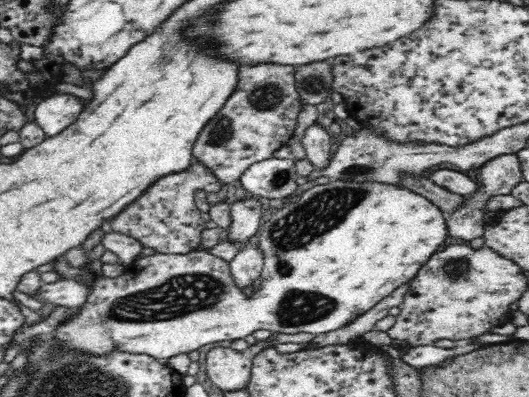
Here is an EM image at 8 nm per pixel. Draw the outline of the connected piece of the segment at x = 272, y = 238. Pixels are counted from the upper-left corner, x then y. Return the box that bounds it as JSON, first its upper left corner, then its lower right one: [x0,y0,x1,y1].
[53,180,445,361]

